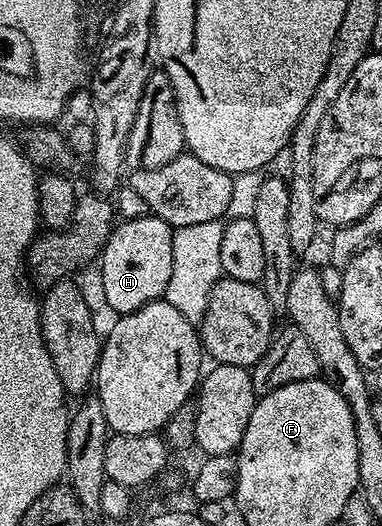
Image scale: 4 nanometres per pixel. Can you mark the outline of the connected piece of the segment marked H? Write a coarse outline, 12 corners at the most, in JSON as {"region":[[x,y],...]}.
{"region":[[150,214],[116,223],[103,248],[115,314],[166,297],[173,229]]}

